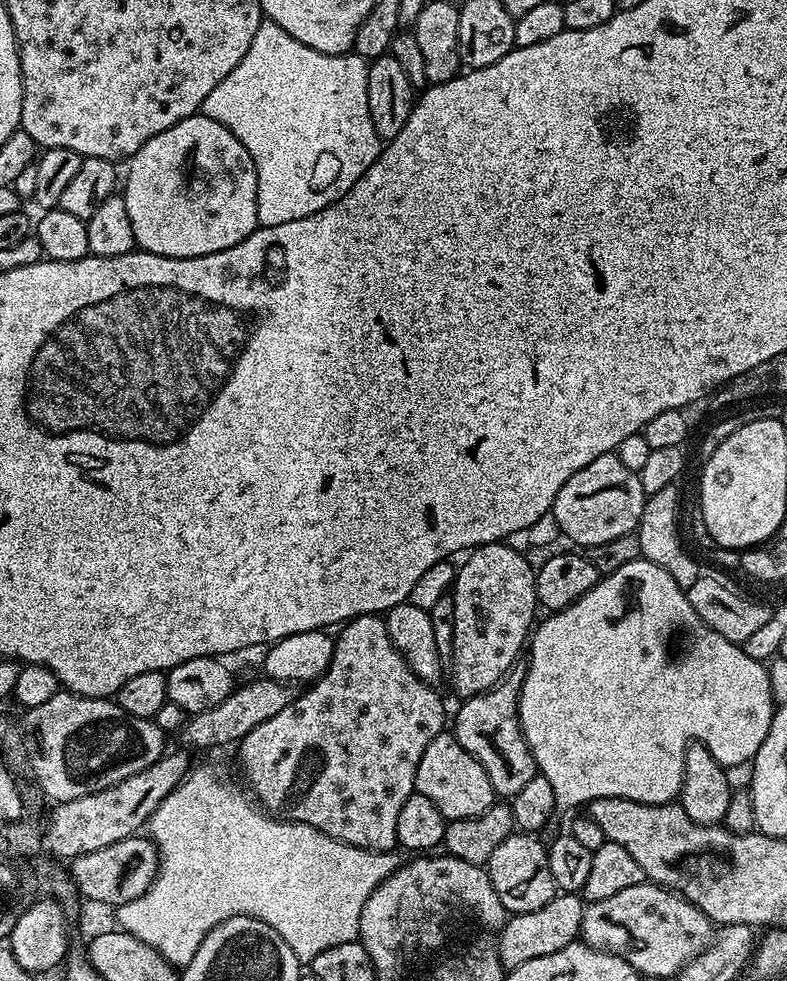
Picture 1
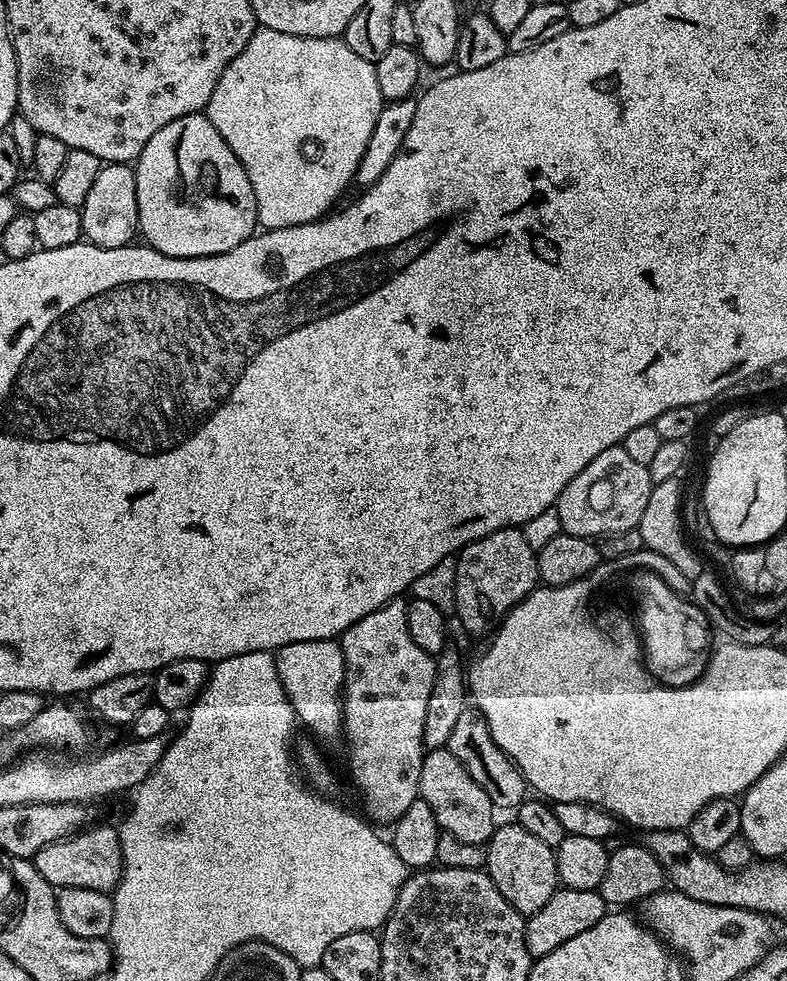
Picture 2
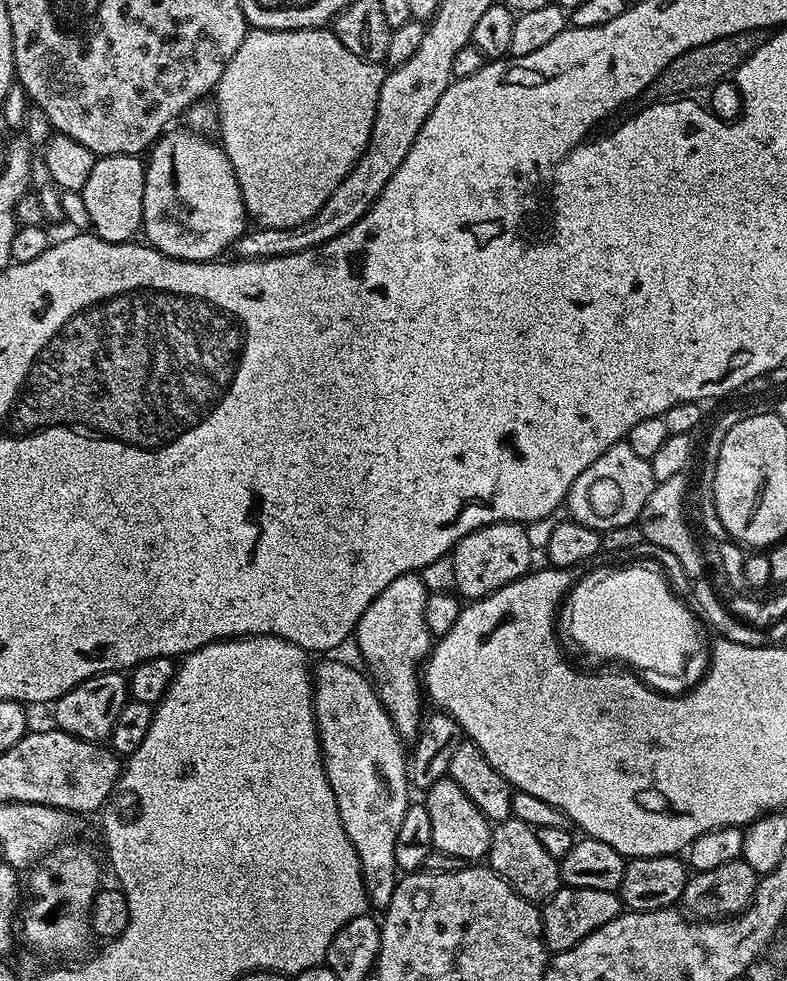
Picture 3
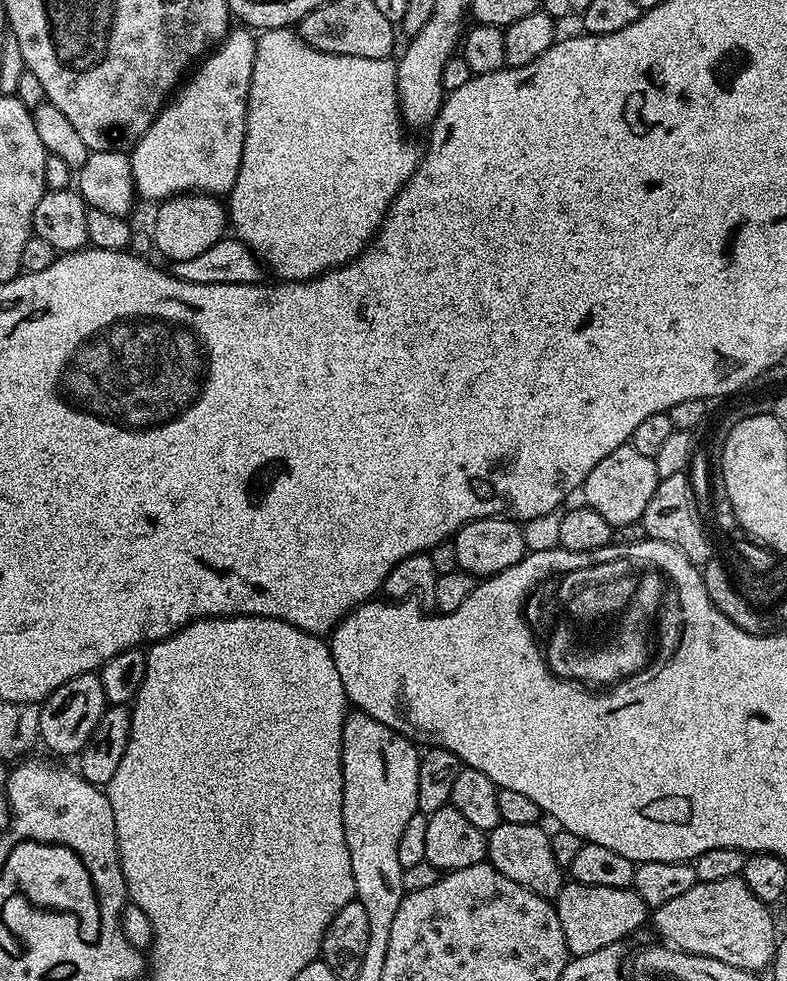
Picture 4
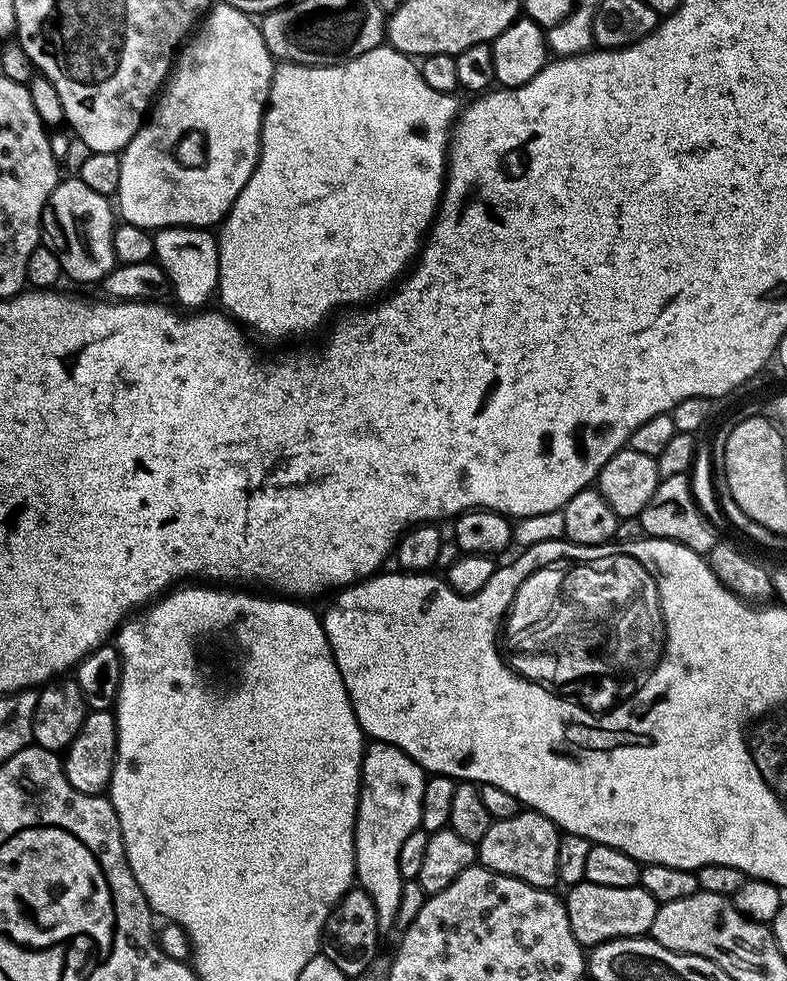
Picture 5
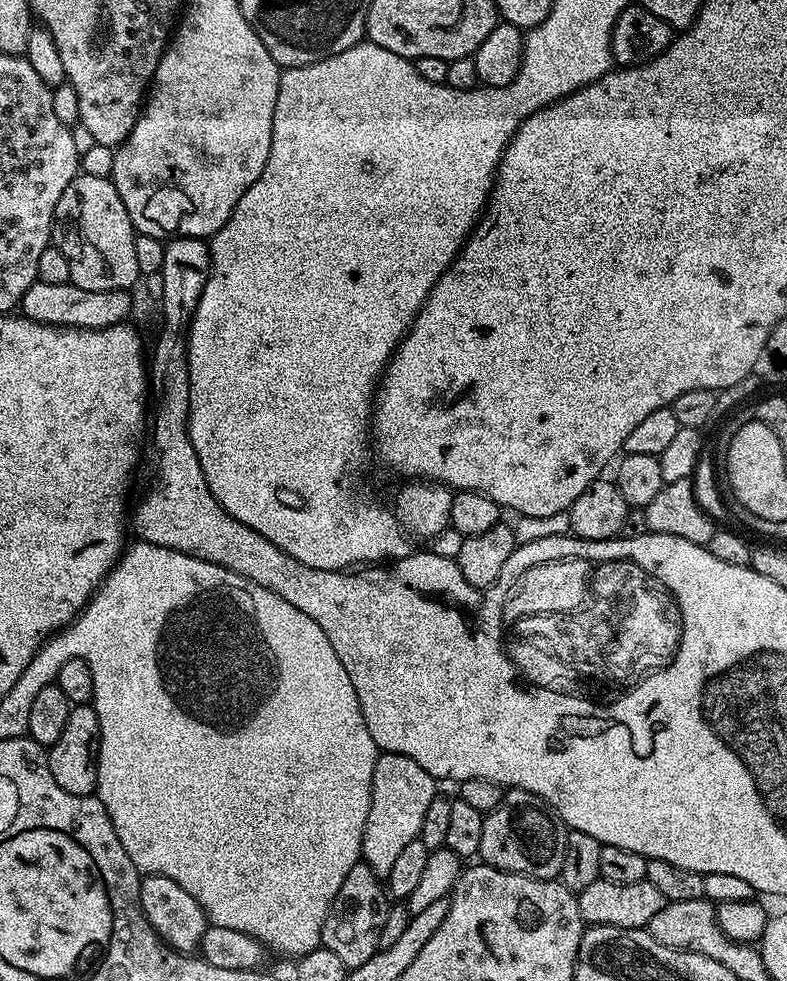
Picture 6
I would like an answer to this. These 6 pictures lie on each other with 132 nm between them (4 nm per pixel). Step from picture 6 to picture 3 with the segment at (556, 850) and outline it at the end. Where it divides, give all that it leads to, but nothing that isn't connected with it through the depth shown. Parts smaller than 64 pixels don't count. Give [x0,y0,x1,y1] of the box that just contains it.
[487,818,560,902]

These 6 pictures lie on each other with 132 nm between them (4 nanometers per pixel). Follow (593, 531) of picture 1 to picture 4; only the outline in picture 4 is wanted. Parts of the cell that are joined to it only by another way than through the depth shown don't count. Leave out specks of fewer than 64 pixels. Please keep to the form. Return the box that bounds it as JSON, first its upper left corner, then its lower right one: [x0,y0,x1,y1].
[582,443,660,528]

